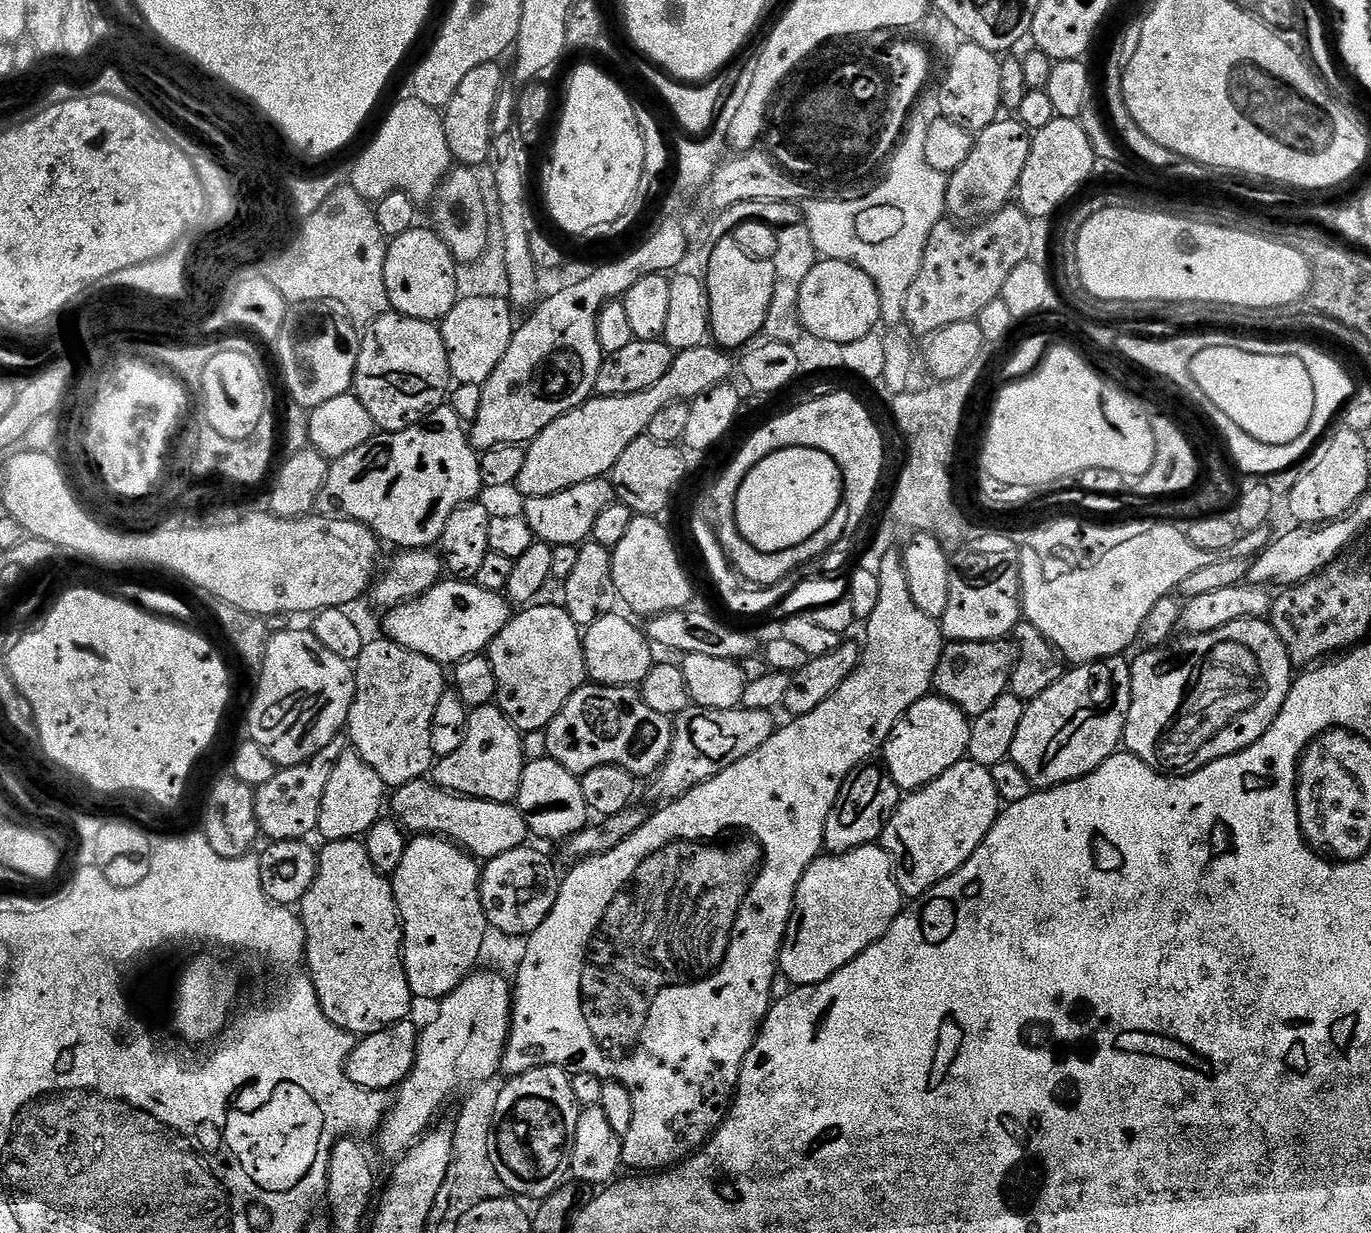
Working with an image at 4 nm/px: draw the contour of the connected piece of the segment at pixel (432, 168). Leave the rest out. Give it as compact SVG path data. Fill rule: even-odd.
M408 94L388 112L384 125L368 144L368 149L352 168L350 187L358 190L361 198L379 202L392 193L404 193L415 202L431 201L437 188L453 167L450 146L446 142L444 117L439 111L418 97Z

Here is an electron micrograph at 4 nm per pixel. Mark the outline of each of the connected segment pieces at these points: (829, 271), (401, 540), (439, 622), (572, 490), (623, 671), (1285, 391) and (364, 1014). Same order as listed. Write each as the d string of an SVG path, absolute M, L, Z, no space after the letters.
M821 259L802 282L798 310L803 331L828 344L853 344L873 335L875 324L881 323L880 295L874 282L856 264L841 260Z
M441 406L406 430L381 431L358 446L358 450L350 450L350 454L331 461L318 500L321 505L333 500L347 519L365 524L385 545L397 544L400 550L428 550L439 545L446 522L450 522L450 514L463 504L473 503L479 497L476 495L484 491L480 456L472 447L465 421L460 420L450 406Z
M444 578L415 600L391 609L385 615L383 635L442 666L455 666L467 656L481 655L492 645L492 639L509 622L508 608L509 601L499 592L482 590L475 582Z
M611 479L587 480L586 482L578 482L578 486L570 486L553 496L527 497L523 501L524 509L522 509L522 515L530 526L530 530L535 534L537 541L553 546L557 544L574 544L579 546L591 537L594 530L594 522L598 522L598 514L602 514L602 510L606 510L606 506L610 506L615 500L616 491L612 489Z
M609 614L598 618L593 624L587 625L586 631L583 633L584 642L584 664L588 668L588 676L595 683L605 686L639 686L645 682L651 674L654 667L654 659L652 660L653 645L650 643L645 629L643 627L635 628L629 617L616 616L617 614Z
M1216 346L1195 353L1190 375L1207 403L1222 410L1258 442L1282 446L1294 442L1310 424L1314 414L1314 383L1296 356L1263 357L1238 347Z
M359 839L354 840L330 840L327 841L319 849L318 863L316 866L316 877L310 886L310 890L304 895L304 899L298 905L298 915L300 921L304 923L306 930L306 950L304 951L304 959L306 961L307 975L312 977L312 985L318 994L318 1002L322 1006L322 1010L326 1014L326 1018L330 1018L330 1022L334 1022L334 1026L338 1026L342 1030L352 1033L357 1038L363 1038L370 1034L378 1034L384 1032L388 1028L394 1028L397 1024L401 1024L404 1020L409 1019L408 1011L412 1008L414 997L408 979L404 973L404 957L402 949L404 946L404 930L400 922L400 911L396 909L396 896L392 893L391 879L376 869L374 862L370 862L370 854L366 850L366 846Z

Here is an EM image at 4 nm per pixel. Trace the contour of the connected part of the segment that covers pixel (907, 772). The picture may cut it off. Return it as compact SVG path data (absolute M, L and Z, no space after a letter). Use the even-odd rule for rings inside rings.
M939 694L924 696L890 730L888 741L882 749L883 767L888 776L907 794L918 788L926 787L934 778L938 778L950 766L965 759L970 746L970 717L957 704L952 704Z

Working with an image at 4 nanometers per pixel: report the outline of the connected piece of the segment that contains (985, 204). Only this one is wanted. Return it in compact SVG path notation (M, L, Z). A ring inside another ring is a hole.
M997 118L979 132L970 150L970 158L948 176L946 212L953 221L983 222L995 212L1009 207L1011 200L1008 199L1017 195L1022 170L1026 170L1026 158L1030 158L1032 132L1019 118L1004 119Z

